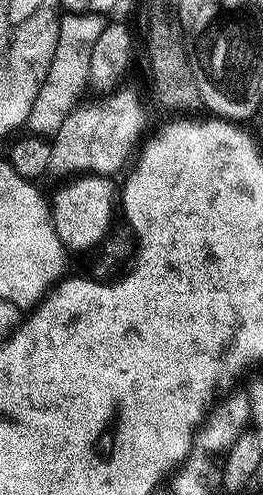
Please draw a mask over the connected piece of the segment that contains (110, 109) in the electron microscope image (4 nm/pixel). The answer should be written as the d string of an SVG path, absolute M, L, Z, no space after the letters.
M117 88L111 94L93 97L93 102L85 101L72 110L70 116L66 116L66 120L62 120L62 128L58 128L58 132L51 139L50 164L53 175L116 176L120 169L123 171L129 165L141 141L140 132L144 128L144 102L140 99L138 91L124 89Z

